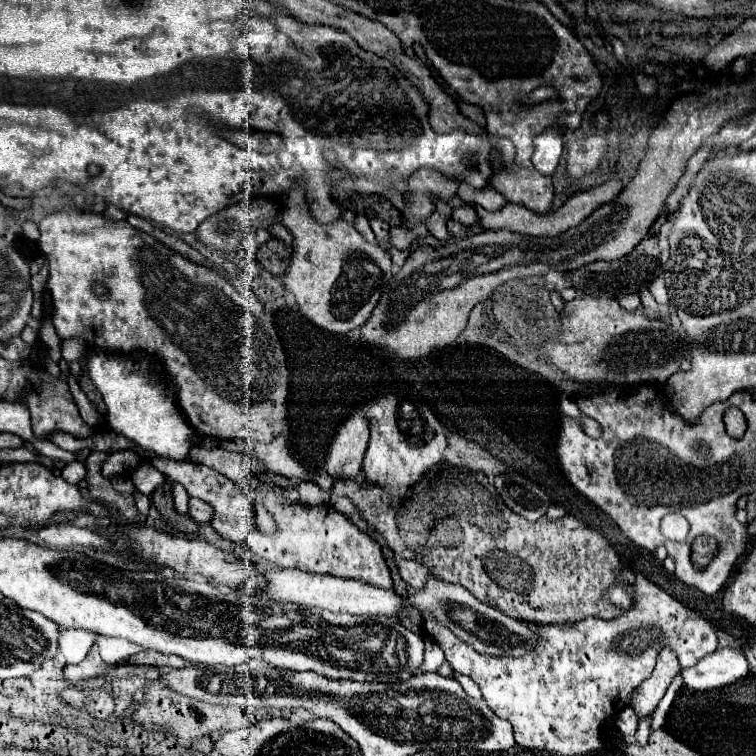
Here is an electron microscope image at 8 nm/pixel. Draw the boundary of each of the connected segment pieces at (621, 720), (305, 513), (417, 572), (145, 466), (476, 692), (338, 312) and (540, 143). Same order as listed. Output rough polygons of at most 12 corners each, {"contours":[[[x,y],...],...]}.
{"contours":[[[632,707],[618,713],[616,725],[622,735],[636,735],[638,715]],[[282,505],[246,545],[274,565],[392,589],[382,549],[330,505]],[[398,559],[400,577],[412,593],[434,577],[426,565]],[[150,462],[134,470],[131,479],[140,493],[151,496],[165,477]],[[456,673],[454,679],[470,697],[482,699],[480,689],[470,677]],[[302,191],[282,223],[296,245],[284,285],[330,333],[360,329],[390,255]],[[556,129],[534,139],[532,163],[544,175],[554,173],[562,155]]]}

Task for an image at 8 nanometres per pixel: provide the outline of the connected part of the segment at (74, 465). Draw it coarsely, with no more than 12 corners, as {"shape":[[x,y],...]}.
{"shape":[[72,461],[62,469],[62,477],[76,485],[86,477],[86,465]]}

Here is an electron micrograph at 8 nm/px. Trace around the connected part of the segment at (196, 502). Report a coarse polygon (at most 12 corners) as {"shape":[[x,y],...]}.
{"shape":[[190,497],[190,517],[208,523],[213,508],[201,499]]}

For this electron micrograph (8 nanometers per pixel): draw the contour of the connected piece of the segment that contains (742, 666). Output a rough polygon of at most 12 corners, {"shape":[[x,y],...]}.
{"shape":[[716,649],[680,671],[696,691],[748,675],[740,649]]}

